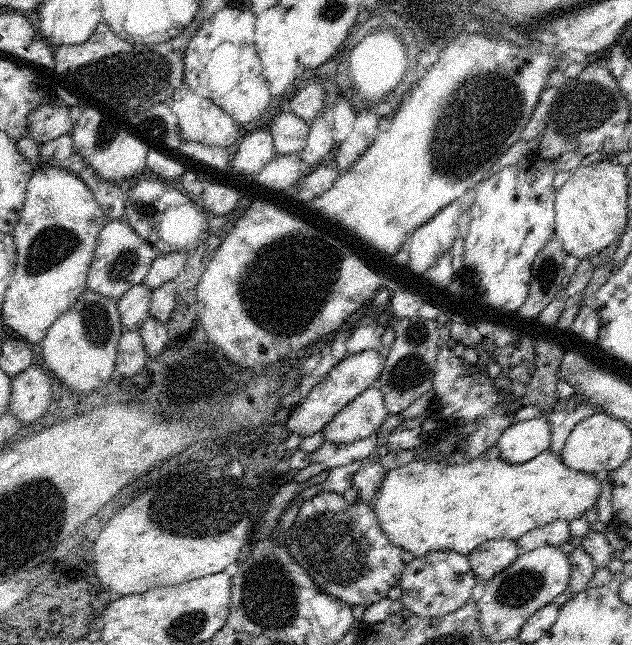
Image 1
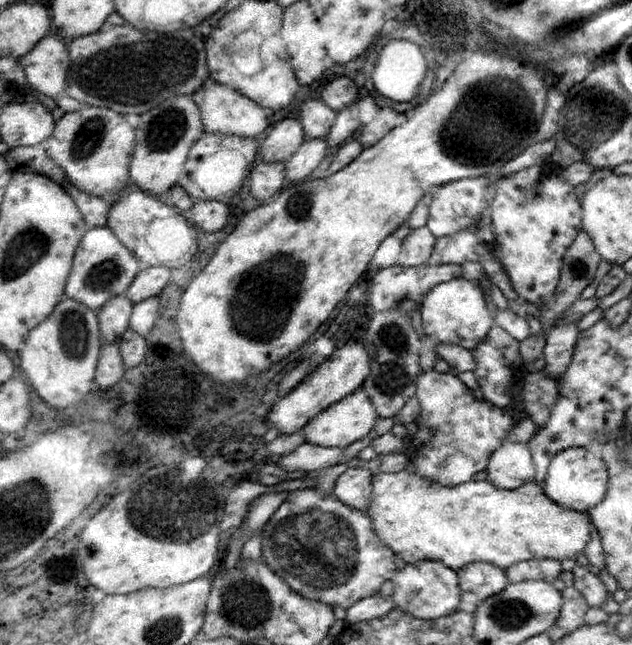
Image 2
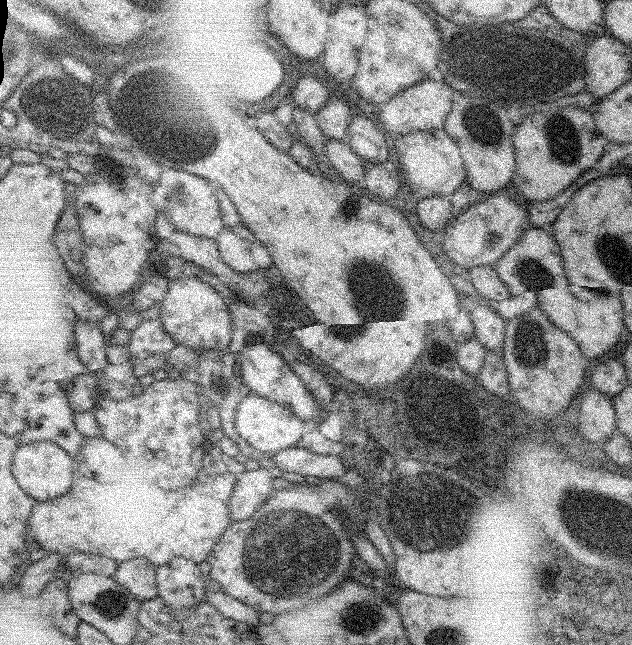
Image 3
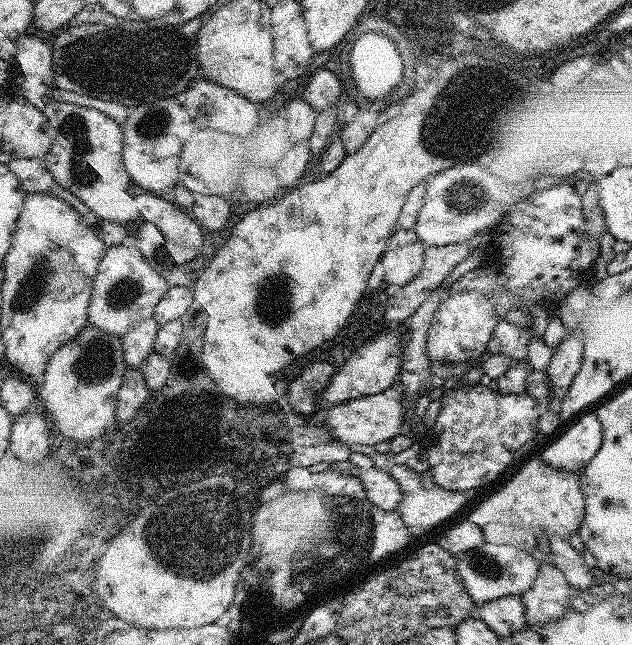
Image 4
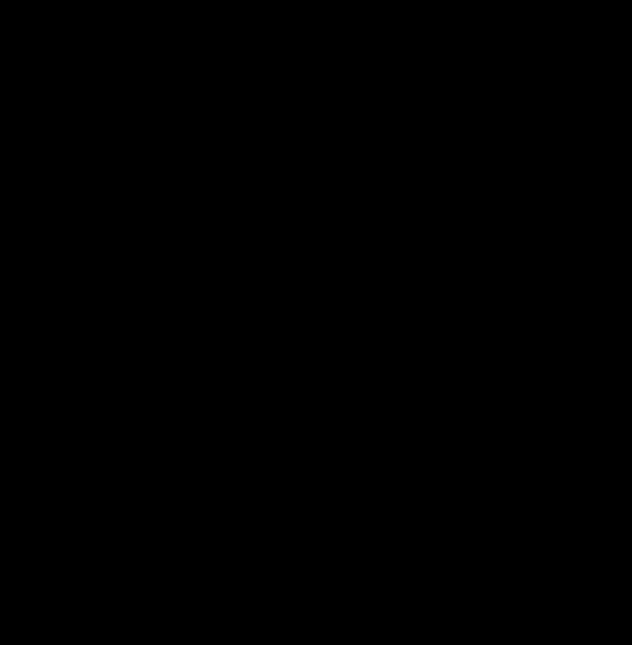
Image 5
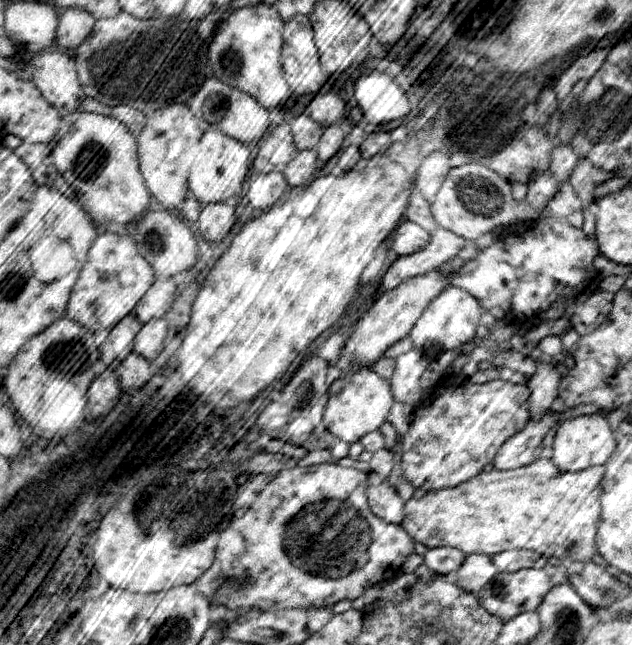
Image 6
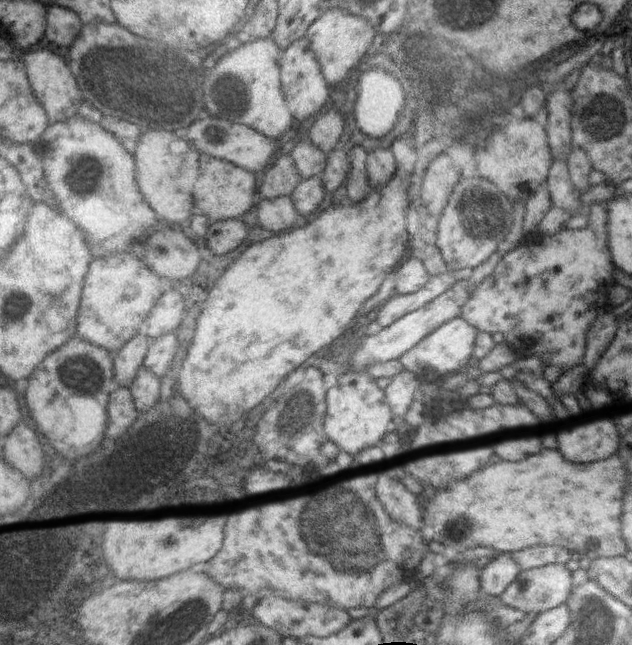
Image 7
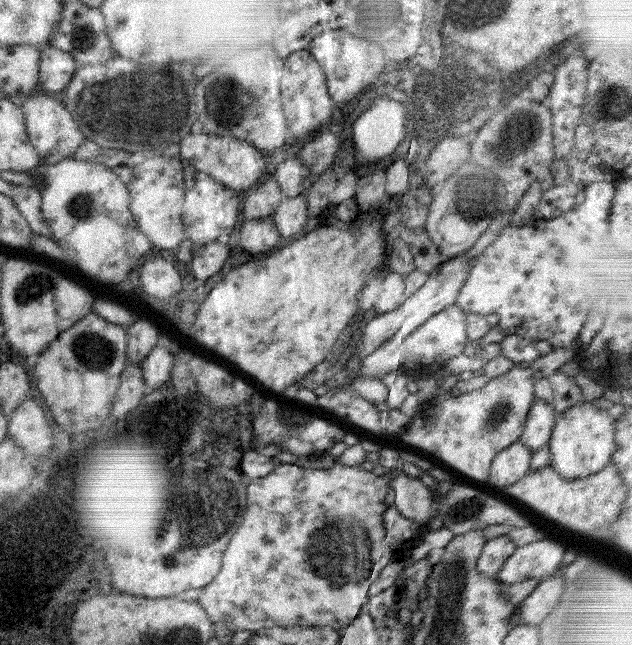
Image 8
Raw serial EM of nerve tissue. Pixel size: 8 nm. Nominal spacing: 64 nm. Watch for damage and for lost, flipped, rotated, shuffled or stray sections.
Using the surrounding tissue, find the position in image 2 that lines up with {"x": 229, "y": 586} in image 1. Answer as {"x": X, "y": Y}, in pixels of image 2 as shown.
{"x": 203, "y": 592}

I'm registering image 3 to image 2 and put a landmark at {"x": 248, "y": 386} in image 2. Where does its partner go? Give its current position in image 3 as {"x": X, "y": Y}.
{"x": 356, "y": 386}

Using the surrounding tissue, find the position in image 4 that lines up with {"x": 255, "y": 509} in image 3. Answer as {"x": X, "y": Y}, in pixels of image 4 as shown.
{"x": 364, "y": 497}

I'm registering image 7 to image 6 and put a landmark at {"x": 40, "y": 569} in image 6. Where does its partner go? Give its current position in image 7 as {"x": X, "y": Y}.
{"x": 43, "y": 570}

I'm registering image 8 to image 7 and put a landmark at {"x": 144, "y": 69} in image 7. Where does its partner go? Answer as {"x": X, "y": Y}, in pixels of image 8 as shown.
{"x": 136, "y": 92}

